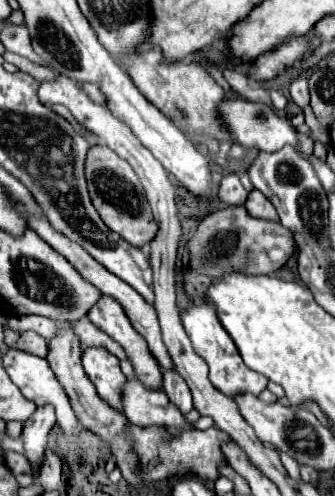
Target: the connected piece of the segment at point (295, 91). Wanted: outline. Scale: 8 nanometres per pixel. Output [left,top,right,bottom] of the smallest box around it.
[290,75,310,107]

